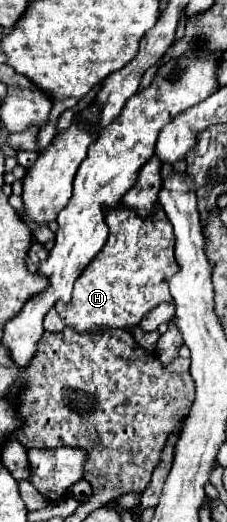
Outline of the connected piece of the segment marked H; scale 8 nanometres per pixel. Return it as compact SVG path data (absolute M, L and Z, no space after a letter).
M124 205L106 209L104 215L110 237L104 249L92 259L92 265L78 277L70 303L58 311L64 325L80 333L92 333L98 325L122 329L138 325L150 309L172 301L168 280L179 270L174 256L173 227L164 209L156 205L156 213L152 213L148 221L136 217L136 213L124 209Z

